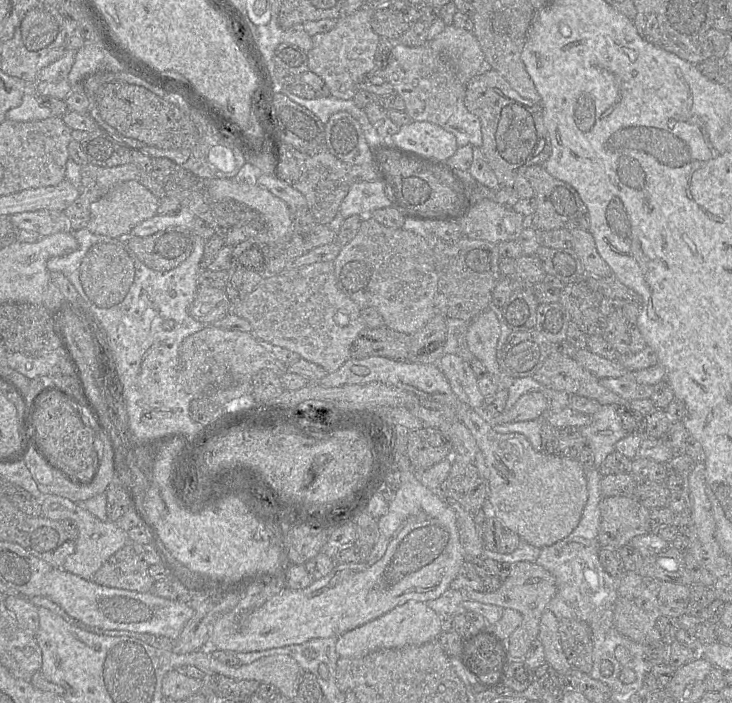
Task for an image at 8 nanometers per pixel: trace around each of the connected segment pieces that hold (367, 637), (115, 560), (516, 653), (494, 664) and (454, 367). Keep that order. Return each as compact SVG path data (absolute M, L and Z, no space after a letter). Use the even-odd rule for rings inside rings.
M410 600L363 625L341 634L337 637L336 652L339 657L360 658L380 649L422 645L437 640L441 632L439 615L424 602Z
M130 543L111 555L90 580L100 585L141 593L149 592L155 582L149 574L149 565Z
M517 562L509 566L509 575L497 591L486 593L462 589L460 592L466 600L491 604L503 609L513 609L522 615L520 626L506 642L502 642L510 660L522 660L527 655L532 643L538 639L541 617L556 594L556 581L550 572L537 563Z
M476 633L464 639L462 658L467 671L472 671L488 686L497 685L505 677L505 653L495 637Z
M444 353L437 365L458 399L470 408L483 412L484 397L478 388L479 377L470 364L457 354Z

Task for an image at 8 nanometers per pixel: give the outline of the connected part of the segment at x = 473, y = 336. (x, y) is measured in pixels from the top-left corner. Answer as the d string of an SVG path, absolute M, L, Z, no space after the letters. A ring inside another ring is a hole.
M486 309L468 325L466 341L475 358L482 362L487 373L502 386L503 374L497 361L500 324L497 315Z

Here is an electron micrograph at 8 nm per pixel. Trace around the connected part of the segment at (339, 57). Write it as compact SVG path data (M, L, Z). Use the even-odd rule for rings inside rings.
M364 5L353 14L339 18L332 30L312 36L312 48L307 52L309 71L323 79L332 97L353 99L359 81L376 69L380 36L371 27L373 10Z

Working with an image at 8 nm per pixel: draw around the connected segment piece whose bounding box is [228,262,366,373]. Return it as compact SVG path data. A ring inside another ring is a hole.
M316 262L304 265L298 269L285 269L279 274L264 275L264 279L260 284L252 292L248 293L240 304L233 306L228 314L235 314L249 321L256 338L293 351L301 358L321 366L327 373L336 371L350 358L350 348L353 342L366 327L361 319L361 308L337 286L333 262Z

